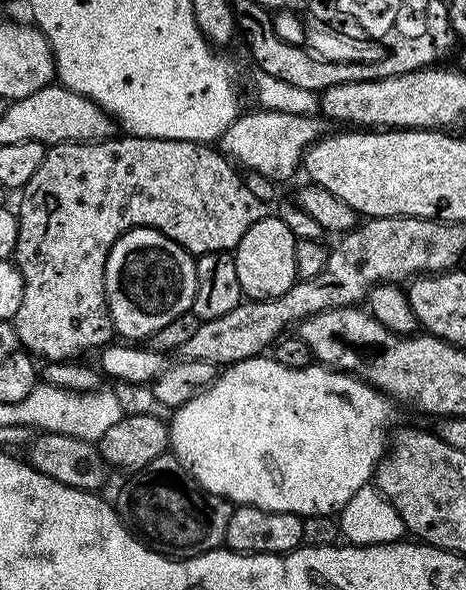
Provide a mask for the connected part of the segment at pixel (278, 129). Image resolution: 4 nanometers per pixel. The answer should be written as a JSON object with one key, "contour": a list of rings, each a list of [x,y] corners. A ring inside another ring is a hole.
{"contour":[[[290,110],[256,111],[249,112],[246,116],[245,113],[238,115],[230,128],[221,135],[220,151],[242,169],[250,168],[269,180],[289,180],[293,171],[302,167],[303,157],[308,148],[321,139],[322,121],[316,115],[304,116],[301,112],[289,112]]]}

